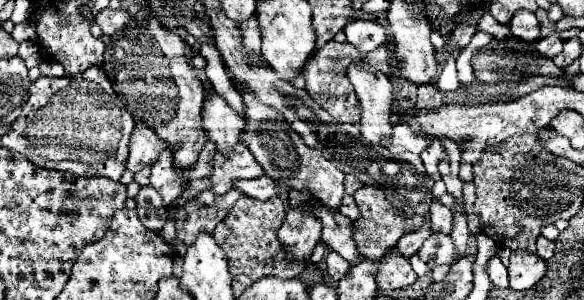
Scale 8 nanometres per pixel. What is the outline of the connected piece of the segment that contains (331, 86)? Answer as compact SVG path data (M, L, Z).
M330 40L324 48L320 48L314 56L308 58L302 74L306 80L306 90L308 94L324 108L332 114L332 118L336 122L348 122L348 124L356 124L360 122L360 104L356 100L356 92L346 76L348 64L354 62L366 62L377 70L387 74L392 70L392 60L390 60L390 52L392 52L392 44L382 44L380 48L376 48L374 52L370 52L368 56L360 56L360 50L352 44L338 44L334 40Z

